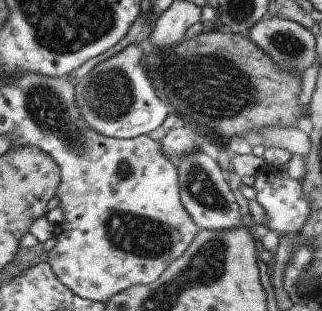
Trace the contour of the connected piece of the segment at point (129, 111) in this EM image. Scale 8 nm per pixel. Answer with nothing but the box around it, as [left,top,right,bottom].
[76,43,170,139]

